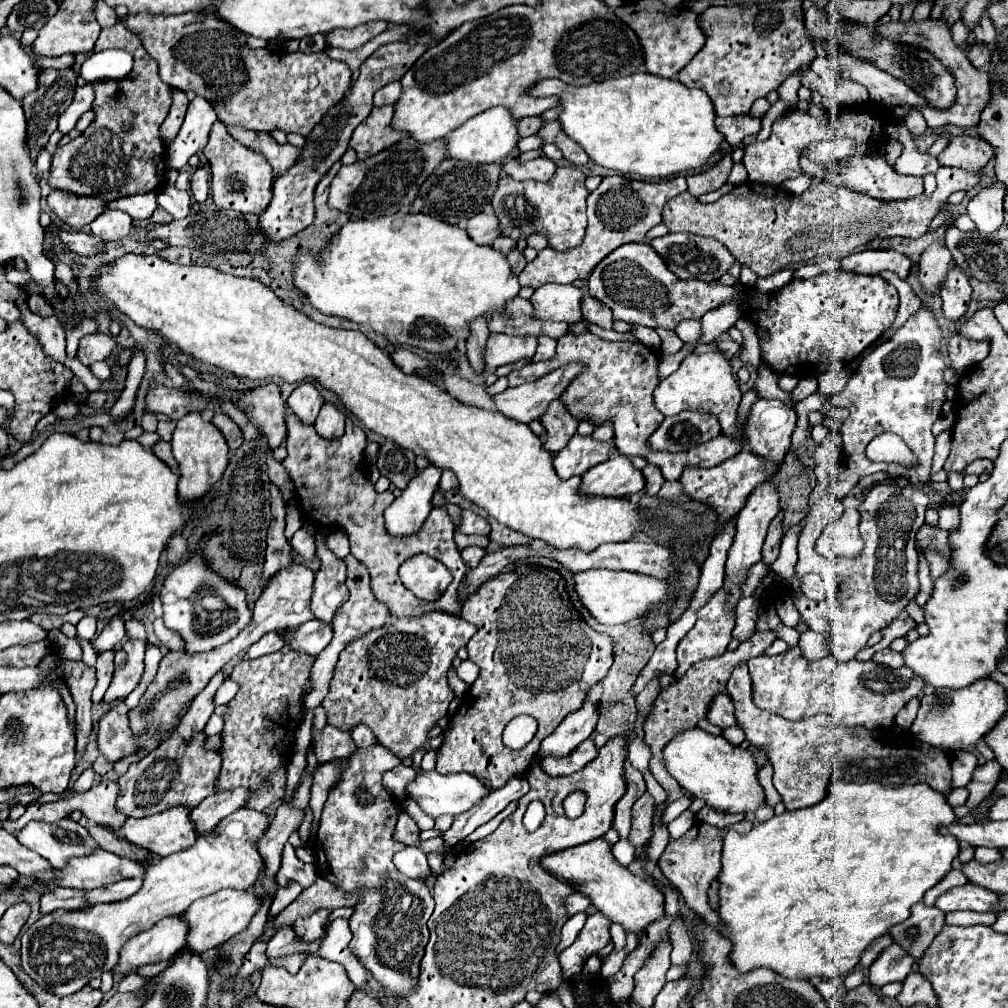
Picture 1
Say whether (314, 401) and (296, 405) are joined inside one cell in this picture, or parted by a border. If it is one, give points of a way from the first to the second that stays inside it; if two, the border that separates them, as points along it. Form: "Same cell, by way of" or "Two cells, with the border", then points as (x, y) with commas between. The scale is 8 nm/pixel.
Same cell, by way of (305, 404)

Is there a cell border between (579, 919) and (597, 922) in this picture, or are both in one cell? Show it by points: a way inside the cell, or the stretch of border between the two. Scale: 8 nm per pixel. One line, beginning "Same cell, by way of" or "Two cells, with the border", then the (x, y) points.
Two cells, with the border (557, 956), (577, 940), (577, 937), (579, 936), (581, 929), (583, 929), (583, 927), (585, 926), (585, 921), (588, 917)

